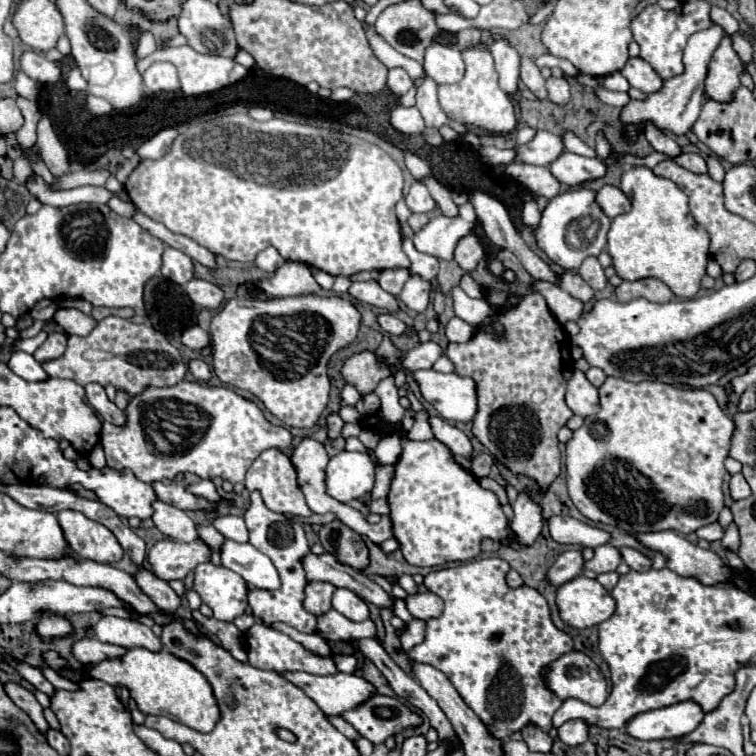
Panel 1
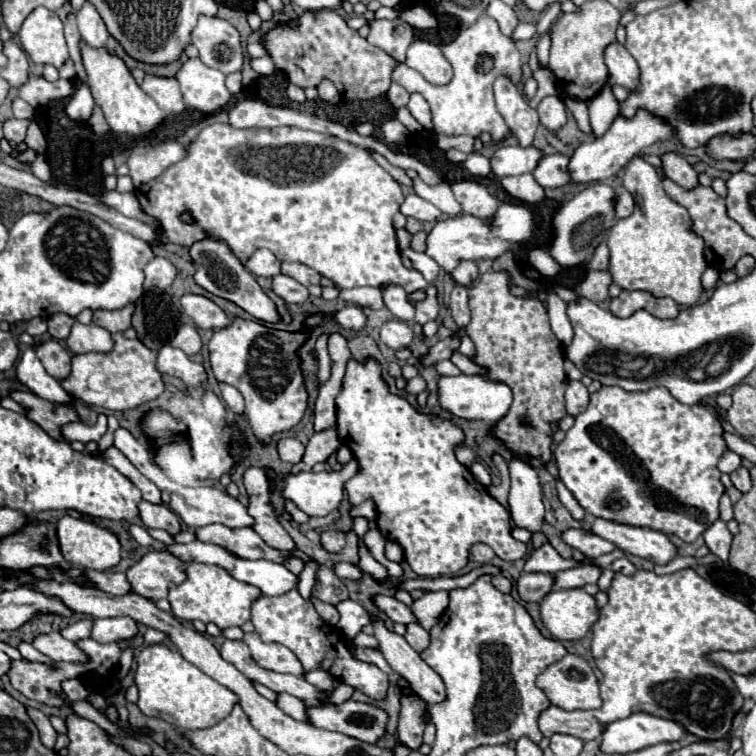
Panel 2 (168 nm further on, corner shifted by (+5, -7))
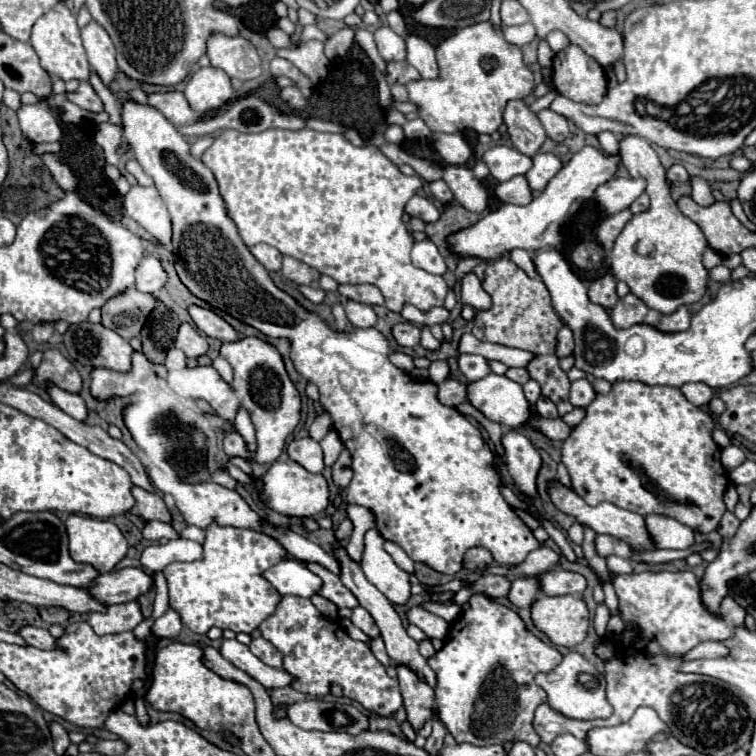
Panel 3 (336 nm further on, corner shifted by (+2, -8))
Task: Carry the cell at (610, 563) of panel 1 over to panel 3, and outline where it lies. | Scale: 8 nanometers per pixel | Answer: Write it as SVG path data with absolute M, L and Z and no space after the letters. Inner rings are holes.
M555 567L551 571L545 571L539 577L539 589L543 595L573 595L585 591L585 577L579 573L571 573L567 569Z

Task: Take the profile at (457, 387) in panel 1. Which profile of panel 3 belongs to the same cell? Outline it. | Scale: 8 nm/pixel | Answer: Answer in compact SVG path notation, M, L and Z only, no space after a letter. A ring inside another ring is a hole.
M487 375L479 383L469 383L467 399L487 419L497 421L509 429L529 425L531 403L523 395L523 387L503 375Z

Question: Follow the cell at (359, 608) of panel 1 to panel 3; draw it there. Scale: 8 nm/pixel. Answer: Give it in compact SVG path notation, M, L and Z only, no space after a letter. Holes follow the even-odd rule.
M355 607L355 609L353 609L353 615L351 615L351 621L353 621L353 625L359 627L369 639L379 637L379 627L377 627L375 619L371 617L371 613L369 613L367 609Z

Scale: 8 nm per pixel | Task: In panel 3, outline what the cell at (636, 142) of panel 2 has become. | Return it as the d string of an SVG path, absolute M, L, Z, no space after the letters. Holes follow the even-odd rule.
M583 147L571 157L567 165L563 165L563 169L549 181L545 191L537 195L531 203L501 205L499 209L487 213L479 223L451 235L451 251L455 255L491 261L503 257L511 249L535 251L535 247L557 247L563 241L563 227L579 213L581 205L593 197L595 189L615 175L617 163L619 155L605 155L595 147Z

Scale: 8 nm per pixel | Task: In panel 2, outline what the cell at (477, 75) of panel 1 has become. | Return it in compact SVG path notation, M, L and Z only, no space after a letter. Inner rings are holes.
M482 14L480 20L472 24L470 28L462 30L454 42L443 45L442 52L454 68L454 78L450 84L432 86L406 64L396 64L396 68L392 70L392 80L402 84L410 94L418 92L426 98L432 110L432 126L436 134L478 136L480 132L488 132L494 142L500 142L510 130L504 118L496 110L494 96L492 96L492 84L498 74L508 74L514 82L520 82L520 76L522 76L520 52L514 40L500 34L496 22L492 22L492 18Z

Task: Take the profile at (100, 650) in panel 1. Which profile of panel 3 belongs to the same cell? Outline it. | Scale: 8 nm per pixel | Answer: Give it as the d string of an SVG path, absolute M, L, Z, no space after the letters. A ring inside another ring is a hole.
M25 625L25 627L19 629L19 635L31 647L37 647L37 649L51 649L51 647L55 647L55 637L51 637L51 633L47 629Z

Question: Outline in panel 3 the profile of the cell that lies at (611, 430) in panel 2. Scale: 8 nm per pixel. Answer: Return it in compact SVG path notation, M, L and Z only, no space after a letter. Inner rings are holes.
M619 381L613 385L613 389L607 395L597 395L595 401L587 407L587 415L585 419L573 427L571 435L563 441L563 463L569 471L571 477L571 487L577 491L577 495L581 495L589 505L599 505L603 501L609 501L621 509L629 509L633 513L639 515L649 515L649 513L657 513L657 515L675 515L675 519L679 519L681 523L687 523L687 527L701 531L701 533L711 533L713 529L717 529L723 513L725 513L725 503L723 503L723 493L729 485L729 475L725 471L725 467L721 465L719 457L721 457L721 447L711 439L711 431L713 431L713 419L709 413L705 413L703 409L687 403L687 399L683 399L683 393L675 387L651 387L647 383L641 381Z

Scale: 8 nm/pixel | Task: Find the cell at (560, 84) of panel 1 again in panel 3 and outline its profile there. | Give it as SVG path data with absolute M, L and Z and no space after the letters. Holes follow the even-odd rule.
M543 109L537 117L539 117L541 125L545 127L547 135L549 135L553 141L561 143L563 139L569 137L569 123L567 123L567 119L563 119L563 115L557 115L557 113L551 111L551 109Z

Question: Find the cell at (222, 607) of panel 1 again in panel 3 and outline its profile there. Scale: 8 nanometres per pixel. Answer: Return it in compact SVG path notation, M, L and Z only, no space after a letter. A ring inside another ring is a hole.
M211 523L205 529L203 559L193 563L171 563L163 569L169 583L169 605L193 633L205 635L211 627L251 633L275 613L281 601L281 595L263 577L263 571L285 557L287 549L261 531Z

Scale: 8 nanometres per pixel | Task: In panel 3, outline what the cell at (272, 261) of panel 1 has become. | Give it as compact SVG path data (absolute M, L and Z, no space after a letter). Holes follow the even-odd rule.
M259 243L253 245L253 247L249 247L249 251L257 257L257 261L259 261L267 271L279 271L279 269L281 269L281 259L283 259L283 255L281 255L275 247L271 247L271 245L267 245L267 243Z

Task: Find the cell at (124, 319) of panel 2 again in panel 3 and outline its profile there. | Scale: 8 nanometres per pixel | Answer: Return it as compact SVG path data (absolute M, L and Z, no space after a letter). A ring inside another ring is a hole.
M135 287L121 291L119 295L111 297L103 307L103 325L123 339L133 339L141 333L149 313L155 309L157 299L149 293L141 293Z

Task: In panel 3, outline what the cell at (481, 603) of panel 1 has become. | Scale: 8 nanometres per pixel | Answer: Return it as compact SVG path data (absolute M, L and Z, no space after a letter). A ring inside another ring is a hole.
M473 595L469 607L451 627L445 647L427 659L437 675L435 707L443 725L457 743L525 741L537 747L539 735L531 721L535 707L545 703L547 695L533 679L541 671L553 671L563 655L531 635L515 611L487 599L487 595ZM495 685L505 685L507 697L503 701L495 697Z

